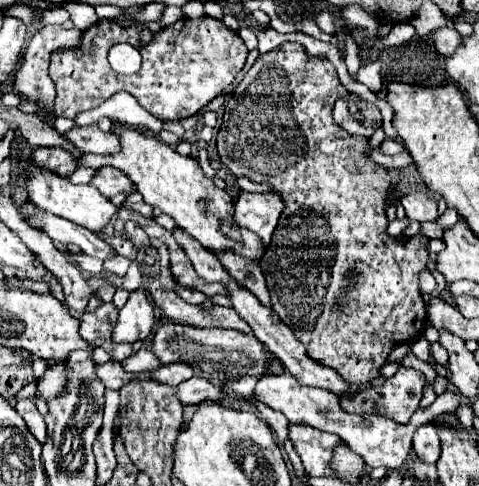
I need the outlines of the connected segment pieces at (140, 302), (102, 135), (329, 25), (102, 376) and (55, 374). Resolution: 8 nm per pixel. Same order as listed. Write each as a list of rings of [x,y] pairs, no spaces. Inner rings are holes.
[[[143,286],[141,290],[131,292],[127,304],[119,310],[117,324],[113,330],[113,342],[133,344],[145,340],[155,324],[153,304],[149,302],[149,292]]]
[[[95,124],[91,126],[73,126],[63,134],[81,154],[113,154],[117,152],[117,136],[111,132],[101,132]]]
[[[323,8],[317,16],[315,16],[315,22],[317,26],[325,32],[325,34],[335,34],[335,24],[333,24],[333,16],[327,8]]]
[[[107,362],[97,366],[97,376],[109,390],[121,390],[133,378],[133,374],[125,372],[119,362]]]
[[[57,364],[45,372],[45,376],[37,384],[37,394],[41,394],[45,400],[59,396],[65,390],[65,366]]]

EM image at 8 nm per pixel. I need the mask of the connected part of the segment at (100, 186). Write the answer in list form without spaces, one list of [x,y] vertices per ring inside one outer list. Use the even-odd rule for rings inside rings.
[[[99,168],[99,172],[95,174],[95,178],[91,180],[91,184],[107,198],[113,198],[117,194],[125,194],[129,196],[133,192],[133,182],[131,178],[127,178],[121,170],[117,168]]]

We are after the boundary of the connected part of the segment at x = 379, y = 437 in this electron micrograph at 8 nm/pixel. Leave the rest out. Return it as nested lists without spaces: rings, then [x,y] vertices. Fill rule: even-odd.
[[[283,372],[279,376],[263,376],[255,386],[255,398],[259,402],[263,402],[265,406],[283,412],[289,422],[305,422],[305,424],[309,424],[317,430],[337,434],[341,440],[345,440],[349,444],[349,448],[353,448],[359,456],[363,456],[363,460],[369,468],[385,466],[389,470],[397,470],[405,464],[405,460],[409,456],[409,450],[411,450],[413,432],[423,422],[429,422],[429,420],[433,420],[433,416],[437,416],[437,410],[433,410],[433,406],[423,408],[423,410],[419,408],[413,414],[411,422],[405,426],[405,424],[397,424],[397,422],[393,422],[389,418],[383,418],[383,416],[347,414],[347,412],[341,412],[337,394],[327,392],[323,388],[301,386],[289,372]]]

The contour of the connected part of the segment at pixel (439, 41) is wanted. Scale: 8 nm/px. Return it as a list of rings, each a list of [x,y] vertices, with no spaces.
[[[439,28],[431,34],[433,44],[437,46],[437,52],[443,56],[449,56],[457,50],[457,46],[461,44],[461,34],[455,28]]]

